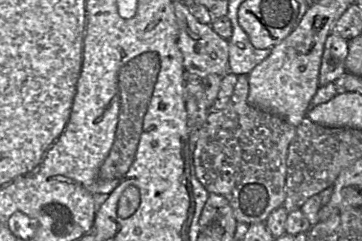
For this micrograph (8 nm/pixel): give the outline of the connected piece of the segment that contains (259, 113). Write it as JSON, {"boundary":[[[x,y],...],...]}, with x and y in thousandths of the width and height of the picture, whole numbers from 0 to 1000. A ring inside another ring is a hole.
{"boundary":[[[666,307],[655,315],[657,320],[655,320],[655,340],[646,361],[646,378],[627,436],[610,456],[577,465],[558,527],[547,544],[539,548],[541,598],[539,598],[536,627],[530,635],[530,701],[536,705],[536,718],[544,743],[550,747],[550,755],[575,793],[577,805],[588,801],[599,809],[613,809],[630,830],[635,855],[644,867],[646,900],[652,905],[655,921],[674,921],[682,929],[729,925],[732,913],[746,892],[746,884],[754,871],[765,867],[768,859],[779,855],[787,830],[793,639],[796,639],[798,602],[818,556],[818,527],[793,510],[787,498],[782,498],[779,490],[762,477],[729,465],[724,456],[715,456],[693,440],[685,427],[685,386],[688,386],[685,311]]]}

